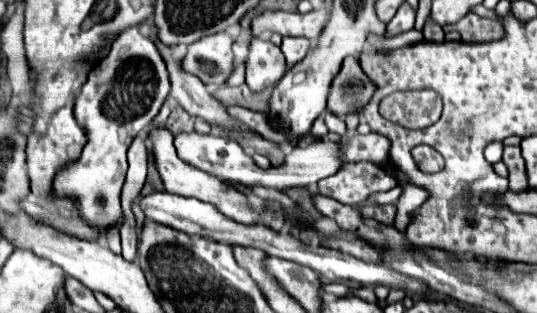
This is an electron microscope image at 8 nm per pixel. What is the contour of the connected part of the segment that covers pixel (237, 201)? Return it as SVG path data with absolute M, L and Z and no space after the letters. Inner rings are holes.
M157 128L151 132L149 136L151 140L151 150L155 154L155 162L157 162L157 170L163 178L163 184L165 184L165 190L167 192L175 192L179 196L195 196L203 202L209 202L209 204L215 204L215 208L223 214L223 216L229 216L231 220L239 222L239 224L259 224L259 212L249 204L247 196L243 192L239 192L235 186L207 174L207 172L201 172L199 168L193 168L189 164L185 164L183 160L179 160L177 152L175 152L175 146L173 146L173 136L169 130L165 128Z

